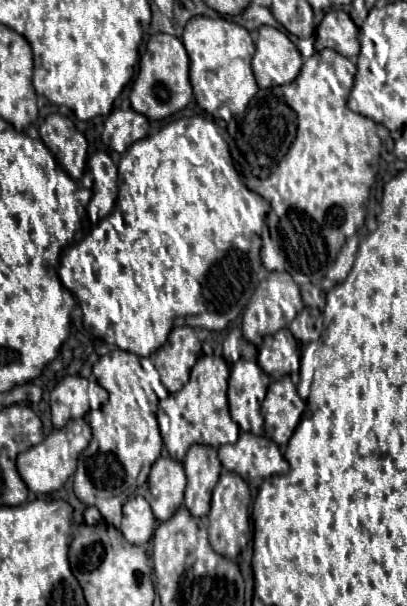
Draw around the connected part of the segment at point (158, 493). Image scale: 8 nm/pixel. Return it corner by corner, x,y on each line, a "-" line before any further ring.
159,456
149,474
149,490
151,490
151,508
159,522
173,516
173,512
183,504
185,492
185,470
179,460
169,456

